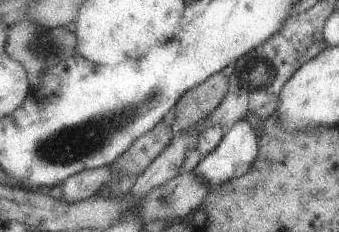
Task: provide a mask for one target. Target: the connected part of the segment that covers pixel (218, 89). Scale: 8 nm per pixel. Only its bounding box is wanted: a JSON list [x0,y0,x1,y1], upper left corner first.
[170,71,227,132]

